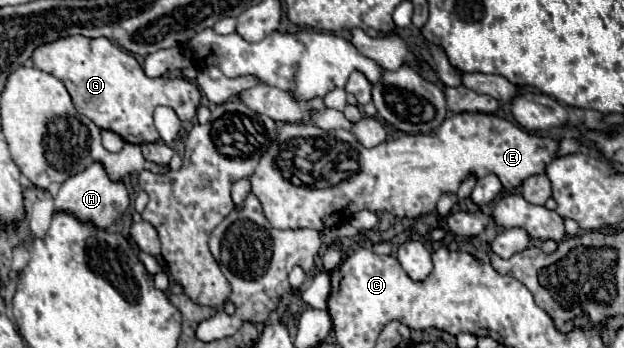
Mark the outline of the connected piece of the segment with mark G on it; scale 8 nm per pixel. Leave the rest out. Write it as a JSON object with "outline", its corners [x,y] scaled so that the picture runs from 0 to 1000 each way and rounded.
{"outline":[[[111,101],[111,112],[88,112],[59,135],[50,175],[59,198],[88,216],[111,261],[120,313],[143,336],[155,365],[178,371],[204,411],[245,411],[255,382],[245,359],[245,319],[252,302],[268,302],[280,313],[290,348],[306,348],[322,296],[322,261],[313,239],[280,221],[242,227],[232,216],[229,193],[216,164],[191,141],[175,112],[136,112],[133,101]]]}

